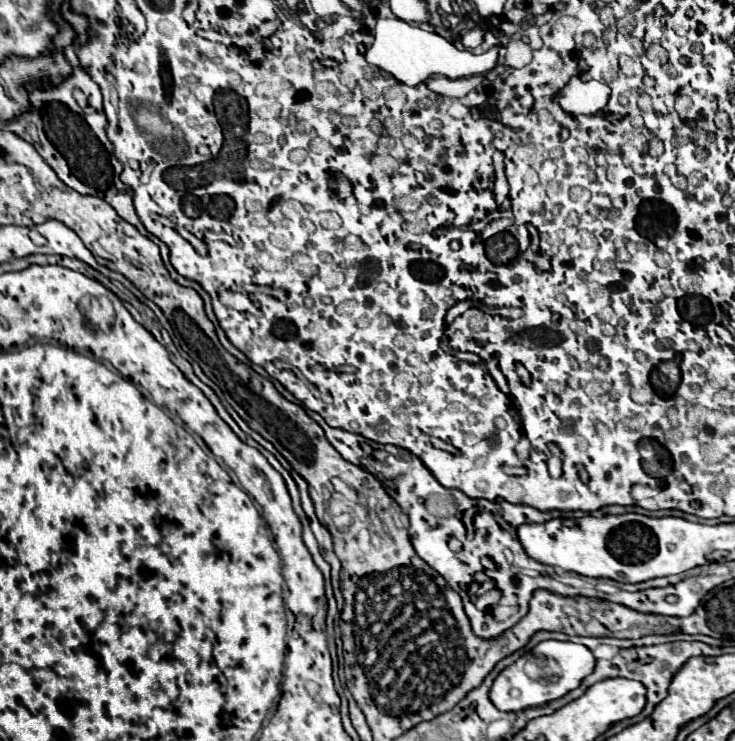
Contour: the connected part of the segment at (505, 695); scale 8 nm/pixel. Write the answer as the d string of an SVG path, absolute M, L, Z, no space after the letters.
M542 641L498 675L490 689L490 699L500 711L534 709L578 689L582 679L588 677L594 667L596 659L588 647L570 641Z

